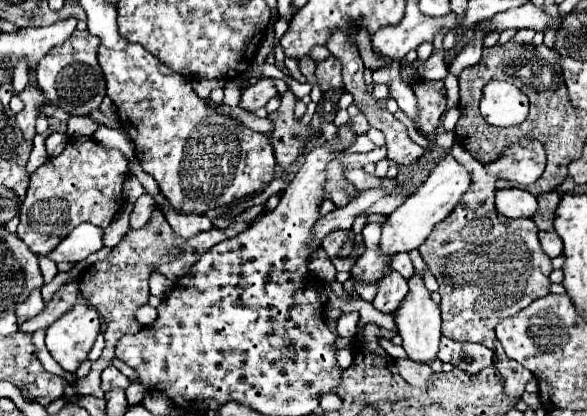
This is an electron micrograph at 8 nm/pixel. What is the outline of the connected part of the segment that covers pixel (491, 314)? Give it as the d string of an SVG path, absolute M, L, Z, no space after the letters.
M519 141L489 165L477 163L459 143L451 147L451 155L471 171L471 185L447 219L435 225L419 247L419 253L439 283L443 335L453 341L481 343L493 349L495 367L503 377L505 393L511 399L519 399L525 385L533 379L533 373L505 355L495 337L495 327L525 309L531 301L549 293L549 273L553 267L551 259L541 251L533 219L509 219L499 215L493 207L493 195L495 181L503 175L524 186L537 181L545 169L545 149L539 141Z

